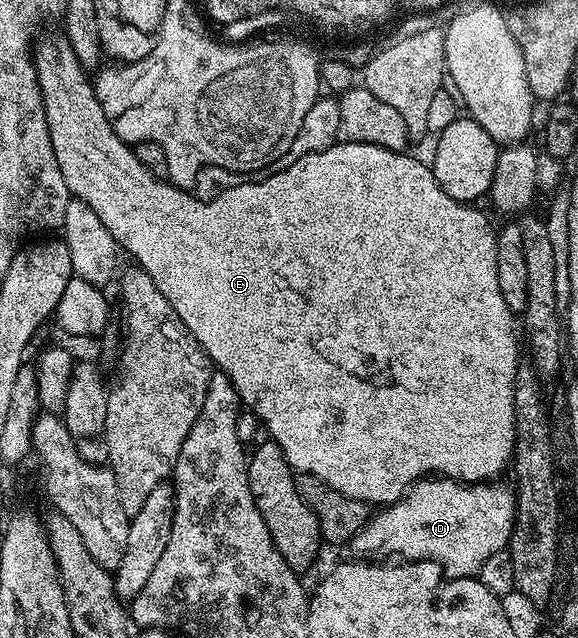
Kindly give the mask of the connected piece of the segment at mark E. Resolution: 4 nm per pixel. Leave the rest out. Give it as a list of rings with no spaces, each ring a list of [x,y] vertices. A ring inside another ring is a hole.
[[[57,34],[57,36],[48,36],[45,40],[35,41],[32,64],[36,67],[36,77],[42,94],[42,106],[46,110],[46,126],[49,127],[50,144],[53,146],[54,155],[58,160],[58,167],[62,170],[62,176],[66,180],[66,186],[69,188],[71,195],[77,200],[86,202],[86,206],[90,206],[90,210],[94,210],[94,214],[98,214],[98,218],[102,218],[102,226],[106,226],[106,230],[110,230],[110,234],[116,240],[117,245],[123,251],[125,248],[130,255],[136,256],[135,263],[138,267],[146,270],[150,274],[150,278],[154,278],[154,286],[158,286],[158,290],[162,290],[166,302],[170,302],[170,306],[176,312],[177,318],[184,323],[186,330],[197,340],[200,347],[208,353],[209,361],[232,381],[234,390],[240,396],[241,405],[247,411],[256,415],[262,428],[268,432],[270,439],[282,450],[282,454],[292,468],[293,473],[318,478],[322,482],[334,486],[334,490],[338,490],[355,500],[362,500],[369,506],[387,506],[394,503],[395,500],[405,495],[413,484],[431,477],[431,472],[437,472],[437,477],[458,480],[462,484],[483,484],[503,477],[500,475],[503,474],[504,467],[507,469],[511,465],[512,454],[516,450],[514,382],[516,381],[516,366],[518,363],[518,357],[516,357],[516,332],[518,336],[518,328],[517,325],[516,328],[512,325],[514,314],[506,306],[506,302],[502,299],[502,290],[498,286],[497,229],[495,227],[492,228],[486,213],[479,212],[476,206],[471,203],[450,198],[450,194],[446,194],[446,190],[442,190],[442,186],[438,186],[431,167],[425,161],[423,164],[422,161],[408,156],[409,153],[407,151],[395,152],[394,150],[386,150],[382,146],[354,144],[351,142],[331,144],[326,150],[318,150],[314,154],[306,154],[302,158],[285,163],[283,167],[276,170],[281,170],[281,172],[273,171],[268,174],[273,174],[273,176],[265,175],[263,178],[252,178],[245,183],[234,186],[234,190],[226,190],[222,194],[218,194],[218,198],[199,200],[191,191],[177,188],[175,184],[167,179],[152,176],[150,170],[146,170],[146,166],[142,166],[142,162],[138,162],[133,145],[128,144],[122,138],[118,138],[118,134],[114,134],[114,130],[110,126],[110,122],[96,97],[93,81],[90,79],[86,69],[78,62],[78,58],[74,54],[74,50],[67,38]]]

